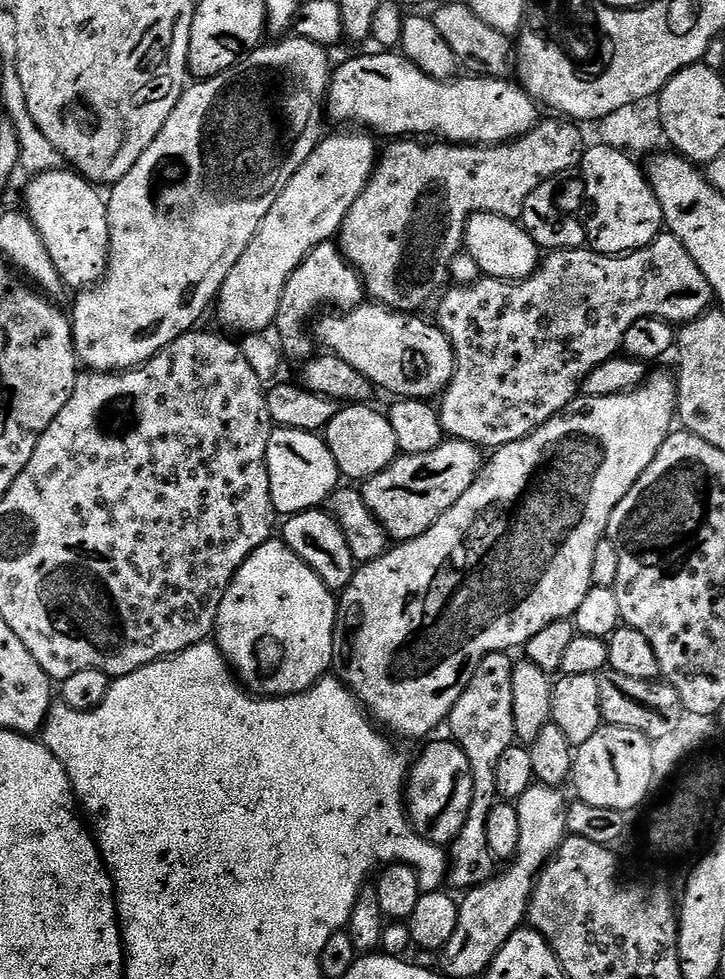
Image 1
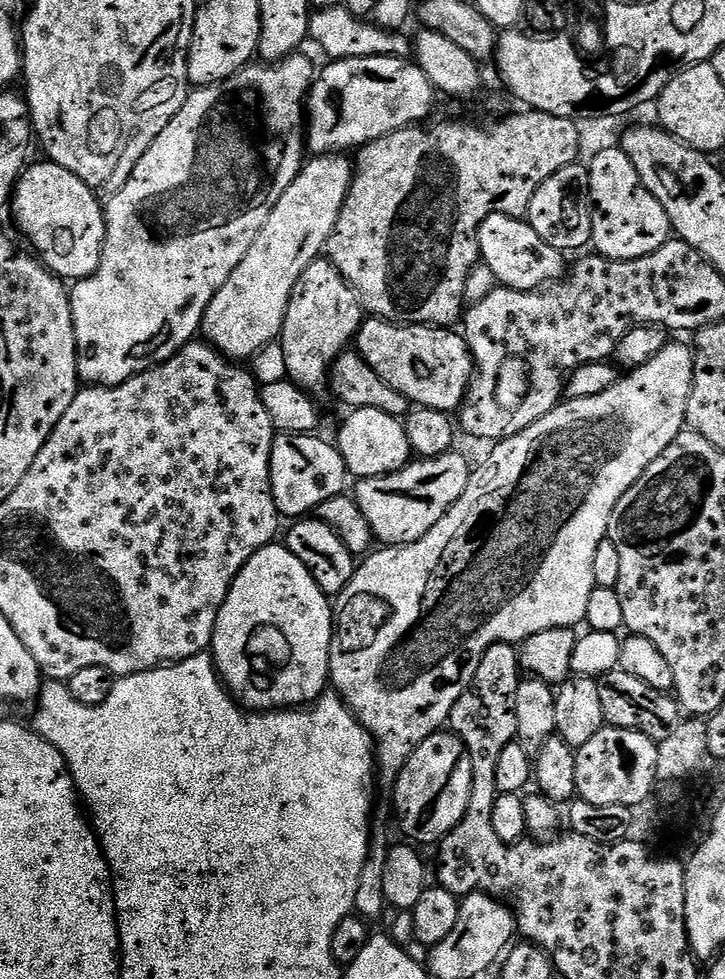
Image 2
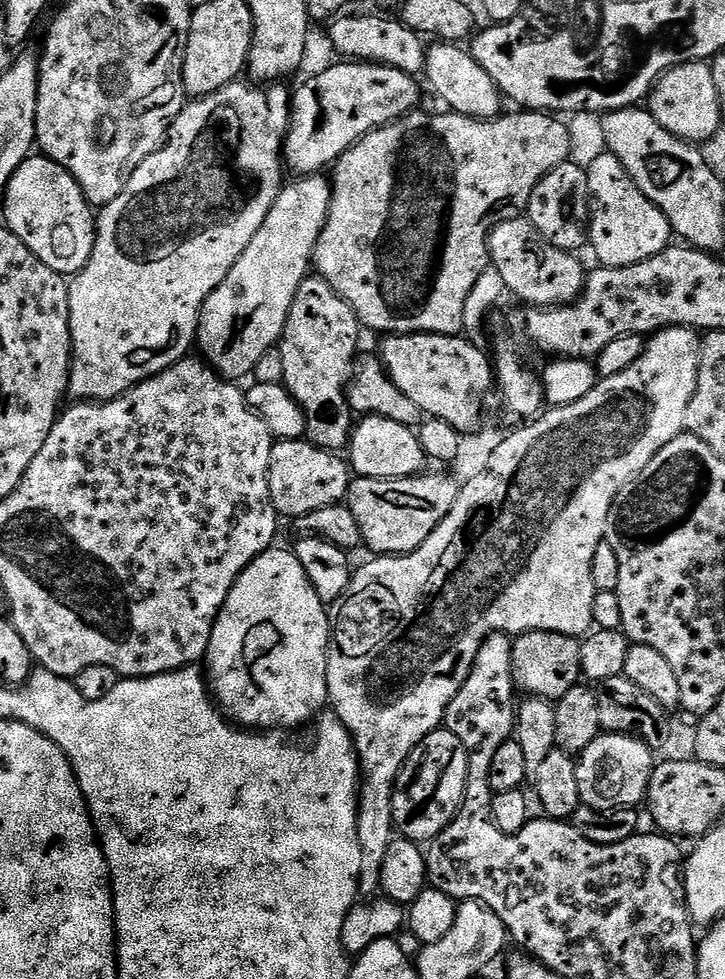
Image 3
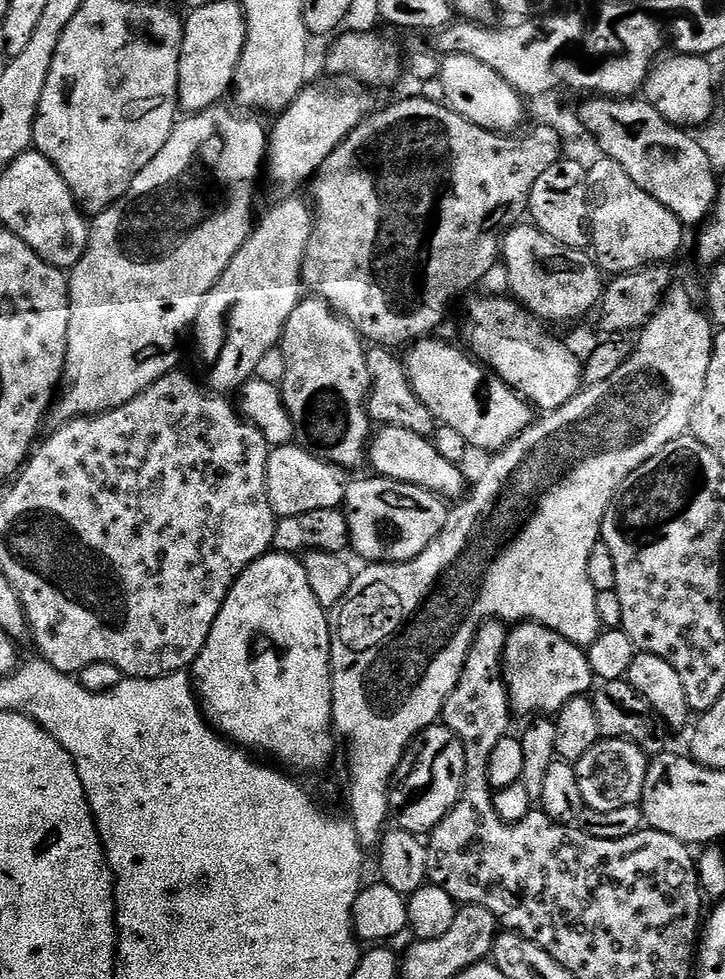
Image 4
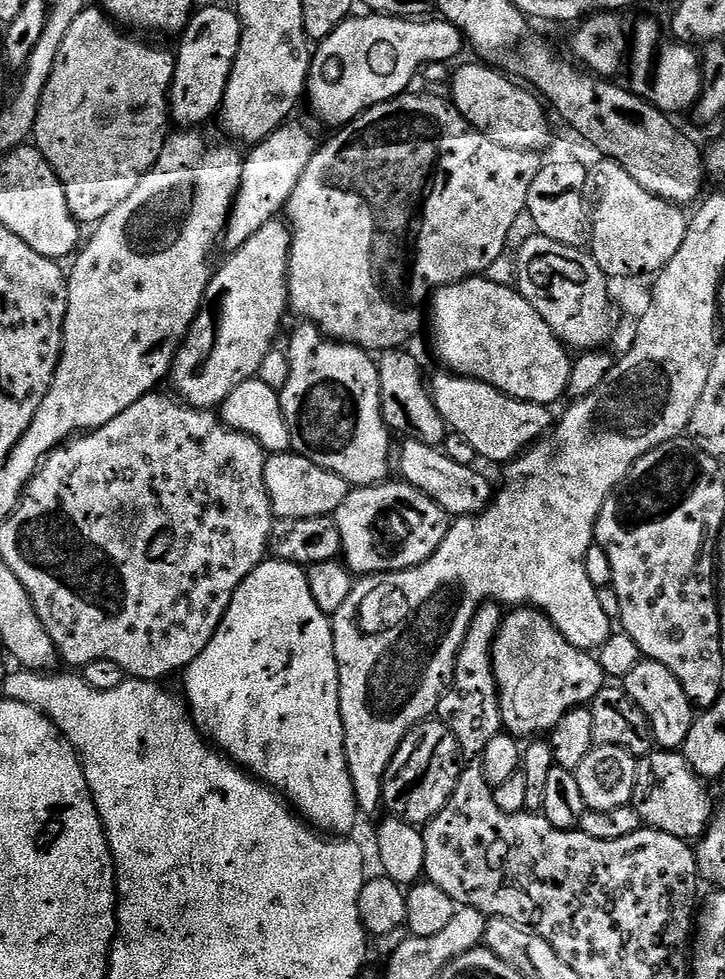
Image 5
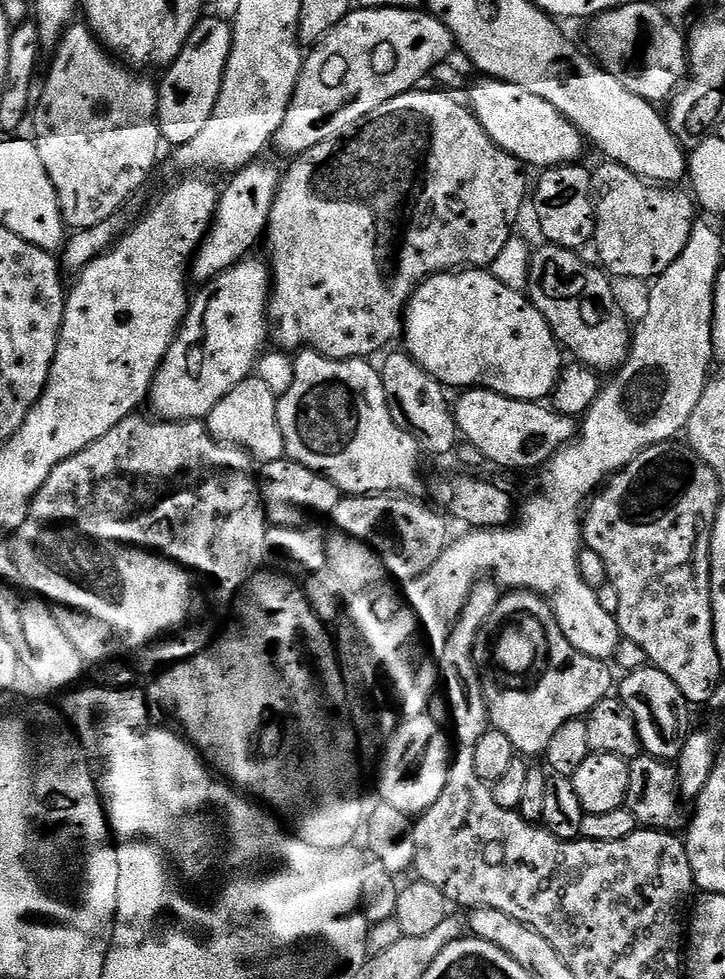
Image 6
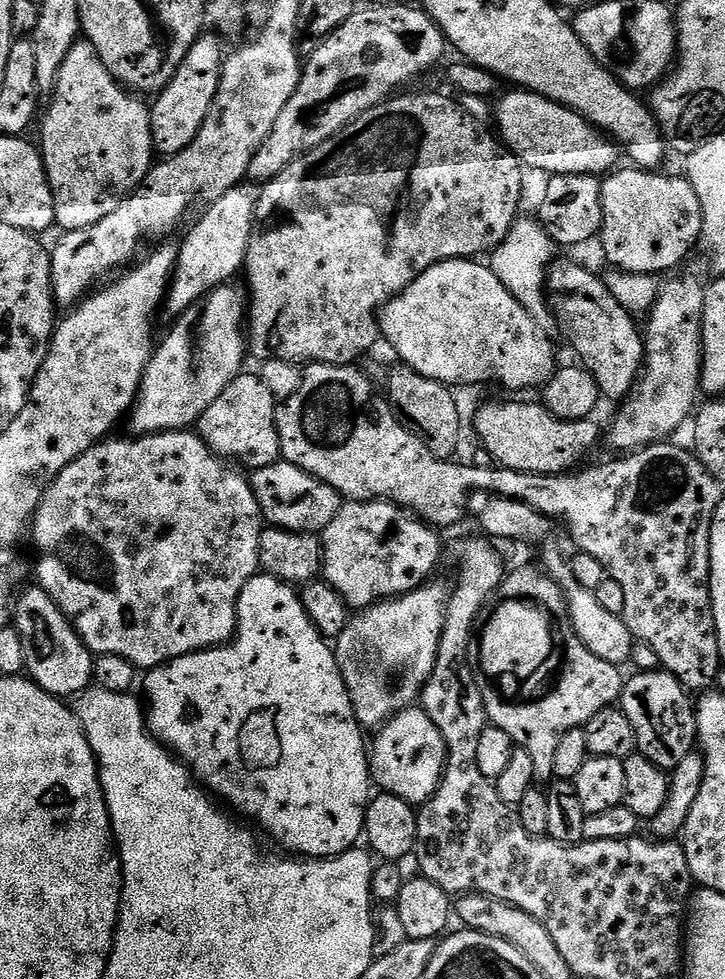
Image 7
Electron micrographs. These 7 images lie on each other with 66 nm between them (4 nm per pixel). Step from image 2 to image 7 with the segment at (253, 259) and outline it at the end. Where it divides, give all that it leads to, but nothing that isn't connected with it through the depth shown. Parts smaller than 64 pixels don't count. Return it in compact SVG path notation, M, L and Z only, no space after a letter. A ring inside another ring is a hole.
M231 283L220 285L207 292L184 312L175 317L176 325L168 332L164 341L155 345L150 362L144 371L136 401L130 408L132 432L179 432L188 430L199 421L202 413L241 375L246 360L246 296L243 291L232 288Z

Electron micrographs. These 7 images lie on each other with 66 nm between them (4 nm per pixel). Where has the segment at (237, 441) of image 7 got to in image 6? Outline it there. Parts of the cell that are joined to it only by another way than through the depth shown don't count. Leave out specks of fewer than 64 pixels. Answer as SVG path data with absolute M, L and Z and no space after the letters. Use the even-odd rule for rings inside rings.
M259 378L243 380L206 418L208 433L214 439L222 441L223 444L233 444L248 451L253 461L261 465L269 464L275 460L285 459L284 443L282 442L282 430L278 426L278 414L276 413L276 402L278 397L272 393L270 386Z

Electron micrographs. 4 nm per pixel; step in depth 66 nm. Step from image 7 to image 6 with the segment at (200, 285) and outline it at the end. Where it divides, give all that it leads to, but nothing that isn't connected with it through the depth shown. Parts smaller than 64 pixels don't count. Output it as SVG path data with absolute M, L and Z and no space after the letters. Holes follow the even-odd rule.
M253 162L241 168L231 177L228 185L223 185L220 201L216 207L216 216L208 227L204 241L196 250L190 265L190 276L193 281L207 282L215 280L228 268L239 264L249 255L248 252L256 243L261 243L265 235L270 210L274 206L276 188L280 184L281 173L276 172L272 164Z

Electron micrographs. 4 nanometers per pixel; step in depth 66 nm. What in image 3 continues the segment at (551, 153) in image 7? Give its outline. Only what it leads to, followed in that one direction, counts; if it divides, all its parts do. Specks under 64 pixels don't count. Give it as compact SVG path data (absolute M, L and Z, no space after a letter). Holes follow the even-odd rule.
M436 42L427 49L423 75L428 78L428 84L440 95L441 105L447 106L453 112L460 112L464 116L472 116L475 120L490 120L501 115L500 100L502 93L495 82L478 66L471 51L464 52L459 43Z

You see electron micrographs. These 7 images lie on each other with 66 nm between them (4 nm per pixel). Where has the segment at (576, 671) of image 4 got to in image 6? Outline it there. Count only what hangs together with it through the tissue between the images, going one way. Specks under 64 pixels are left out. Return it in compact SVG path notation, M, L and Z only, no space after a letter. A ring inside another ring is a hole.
M512 590L501 595L498 606L494 606L491 621L478 634L474 658L488 703L491 727L506 734L506 738L514 742L517 753L524 758L543 757L546 746L550 746L550 738L554 738L554 733L561 726L587 717L588 711L605 700L614 688L613 669L605 661L590 658L582 654L582 650L570 646L566 634L562 634L558 626L556 615L552 613L552 607L536 592Z

